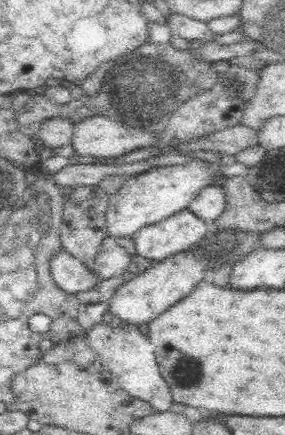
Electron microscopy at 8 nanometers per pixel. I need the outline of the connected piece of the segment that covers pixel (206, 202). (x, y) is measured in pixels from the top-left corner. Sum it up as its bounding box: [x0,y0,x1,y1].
[188,186,227,223]

